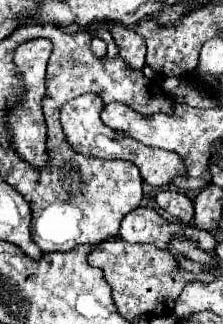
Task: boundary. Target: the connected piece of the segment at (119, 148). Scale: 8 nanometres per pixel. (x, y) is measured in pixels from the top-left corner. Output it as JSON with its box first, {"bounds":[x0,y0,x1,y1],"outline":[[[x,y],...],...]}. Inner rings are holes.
{"bounds":[59,94,185,186],"outline":[[[81,94],[81,96],[69,100],[65,106],[61,106],[59,122],[61,122],[61,128],[65,132],[65,140],[69,142],[69,146],[73,146],[73,150],[77,150],[79,154],[85,154],[85,156],[93,156],[93,158],[129,160],[139,168],[143,180],[151,186],[167,186],[177,176],[185,176],[185,166],[183,166],[183,160],[179,154],[159,150],[159,148],[151,148],[151,146],[143,146],[141,142],[127,138],[127,136],[117,136],[99,118],[101,106],[103,104],[101,104],[101,98],[97,94]]]}

